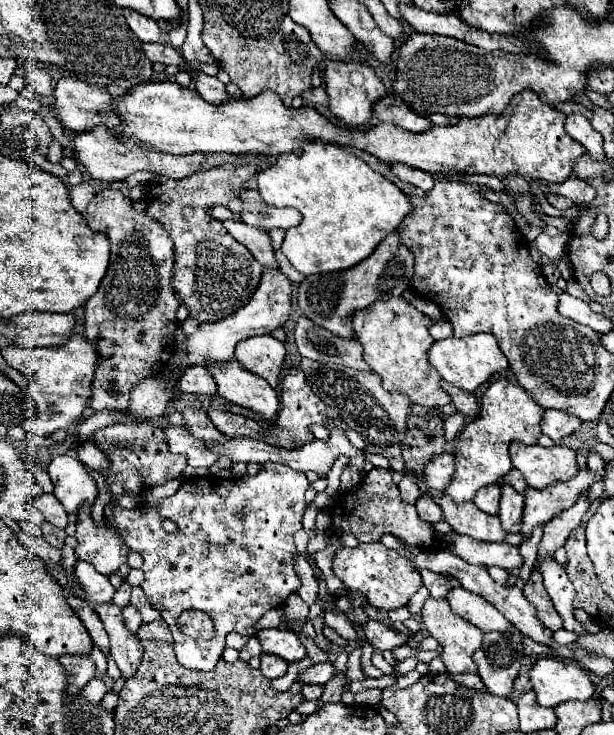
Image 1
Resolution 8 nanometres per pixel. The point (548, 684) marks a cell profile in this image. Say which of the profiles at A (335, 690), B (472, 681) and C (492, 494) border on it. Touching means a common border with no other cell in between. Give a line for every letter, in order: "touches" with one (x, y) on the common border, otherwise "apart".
A: apart
B: apart
C: apart

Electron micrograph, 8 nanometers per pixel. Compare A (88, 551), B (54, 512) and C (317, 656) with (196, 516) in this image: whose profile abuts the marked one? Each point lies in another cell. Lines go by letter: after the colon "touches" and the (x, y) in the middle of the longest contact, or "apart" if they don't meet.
A: touches (118, 533)
B: apart
C: apart

